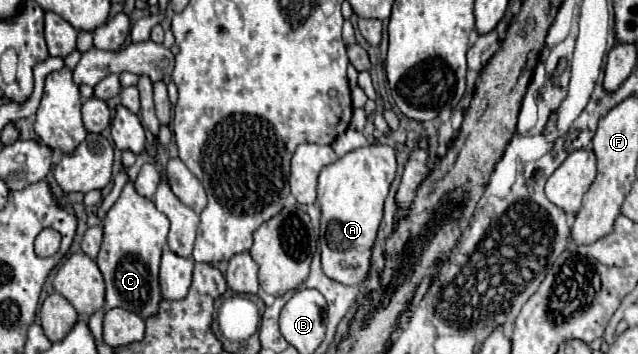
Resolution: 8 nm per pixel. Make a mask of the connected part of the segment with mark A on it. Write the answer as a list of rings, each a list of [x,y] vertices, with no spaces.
[[[370,144],[348,152],[334,164],[326,166],[318,176],[320,216],[320,250],[322,270],[340,284],[360,284],[370,272],[370,254],[382,222],[382,206],[390,184],[396,176],[394,148],[386,144]]]

